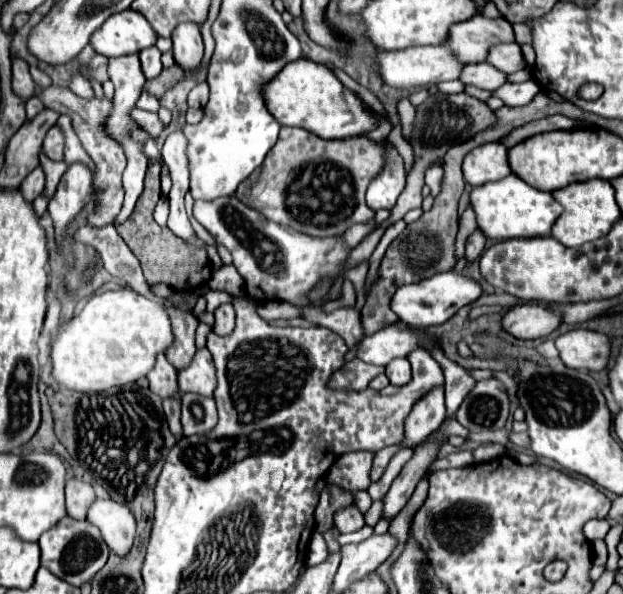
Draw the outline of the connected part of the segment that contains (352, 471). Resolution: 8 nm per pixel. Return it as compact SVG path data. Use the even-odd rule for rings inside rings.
M347 452L343 454L327 474L327 482L339 482L349 492L369 488L369 472L375 452Z

